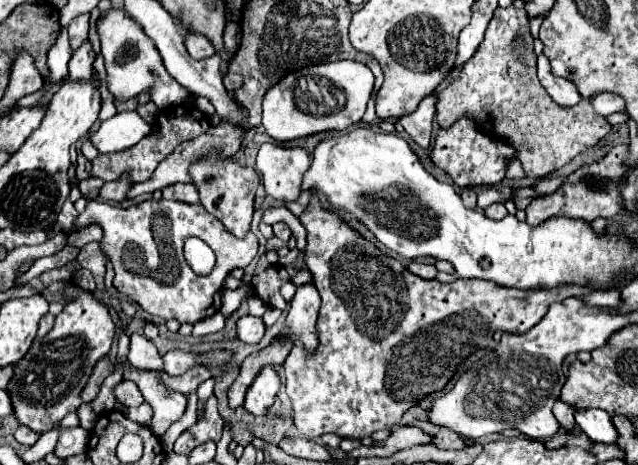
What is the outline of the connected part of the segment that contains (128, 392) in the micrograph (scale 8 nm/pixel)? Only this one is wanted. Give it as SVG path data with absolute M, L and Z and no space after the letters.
M121 381L121 383L117 383L113 387L113 395L125 407L137 407L137 405L143 403L143 395L141 395L137 383L133 383L133 381Z

